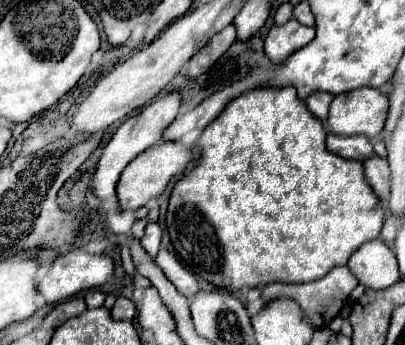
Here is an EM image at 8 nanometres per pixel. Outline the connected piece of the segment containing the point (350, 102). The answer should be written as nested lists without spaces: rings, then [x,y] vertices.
[[[361,87],[335,95],[327,129],[335,135],[367,135],[375,139],[387,121],[387,95],[373,87]]]

